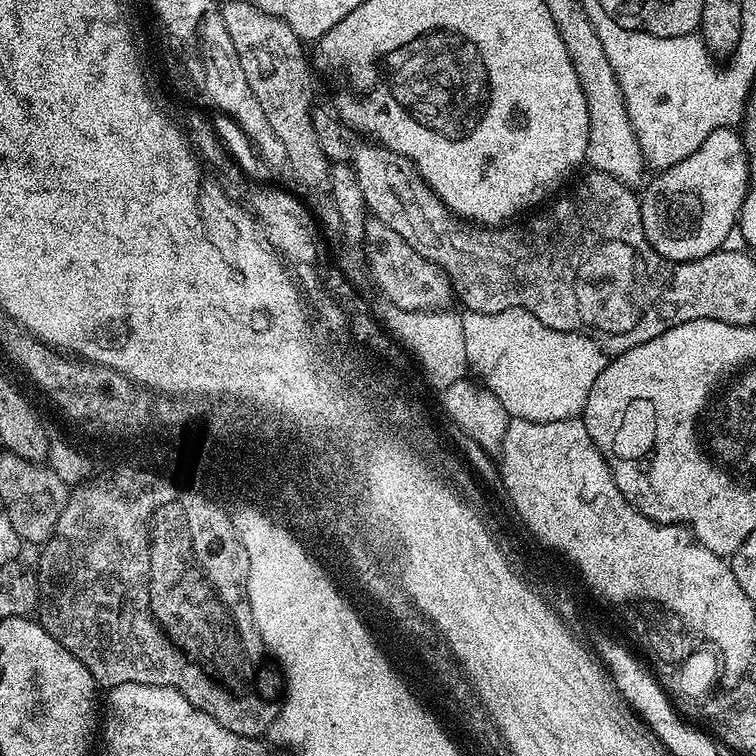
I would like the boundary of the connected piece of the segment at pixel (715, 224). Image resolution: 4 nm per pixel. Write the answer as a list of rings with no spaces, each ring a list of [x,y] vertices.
[[[735,127],[719,128],[714,130],[714,134],[710,134],[710,138],[706,138],[706,142],[702,142],[702,146],[698,146],[698,150],[694,150],[694,154],[690,154],[690,158],[682,158],[682,162],[678,162],[674,166],[657,171],[652,181],[647,181],[648,189],[642,192],[640,196],[640,217],[642,218],[642,230],[646,234],[646,238],[650,242],[650,246],[654,249],[663,260],[697,260],[703,256],[709,256],[711,252],[721,251],[725,247],[724,244],[728,240],[728,235],[734,232],[740,219],[740,211],[742,210],[742,202],[746,198],[746,190],[748,189],[748,155],[744,149],[744,142],[741,133]]]

